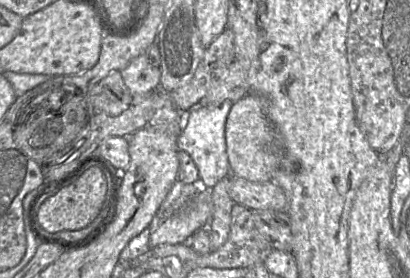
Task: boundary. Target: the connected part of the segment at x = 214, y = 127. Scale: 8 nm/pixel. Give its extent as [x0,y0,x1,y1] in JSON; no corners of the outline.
[177,100,235,188]

